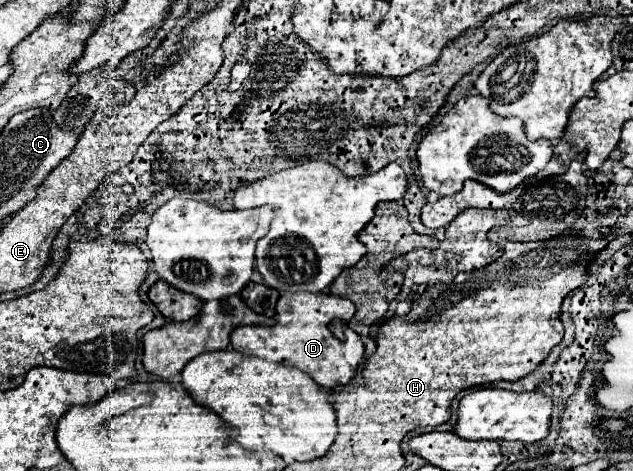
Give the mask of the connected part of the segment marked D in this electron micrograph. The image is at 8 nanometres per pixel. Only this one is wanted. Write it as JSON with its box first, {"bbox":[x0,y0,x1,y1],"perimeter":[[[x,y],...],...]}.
{"bbox":[231,292,365,390],"perimeter":[[[281,292],[281,298],[277,302],[277,324],[239,326],[235,328],[235,332],[231,332],[231,346],[245,356],[255,356],[283,366],[299,368],[327,390],[341,388],[359,370],[365,350],[357,332],[349,330],[349,336],[341,342],[331,334],[329,324],[335,318],[349,320],[353,314],[355,304],[341,296],[325,292]]]}

